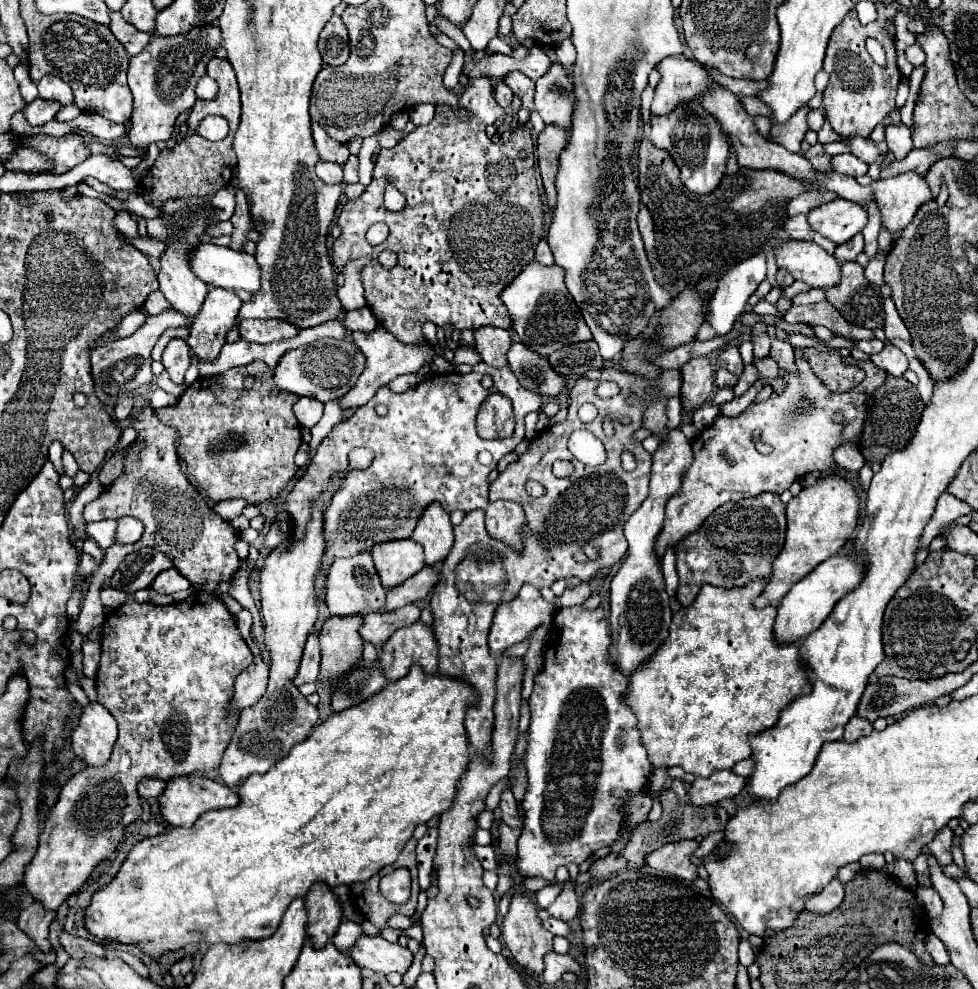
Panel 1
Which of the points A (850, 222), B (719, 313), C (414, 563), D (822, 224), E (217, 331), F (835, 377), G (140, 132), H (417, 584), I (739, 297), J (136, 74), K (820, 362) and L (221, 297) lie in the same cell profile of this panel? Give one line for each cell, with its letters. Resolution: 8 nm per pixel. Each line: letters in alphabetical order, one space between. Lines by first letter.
A D
B I
C
E L
F K
G J
H

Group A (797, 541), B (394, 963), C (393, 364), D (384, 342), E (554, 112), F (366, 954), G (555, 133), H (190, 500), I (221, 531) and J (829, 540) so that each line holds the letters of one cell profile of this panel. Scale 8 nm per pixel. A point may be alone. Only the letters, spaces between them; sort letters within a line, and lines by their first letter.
A J
B F
C D
E
G
H I

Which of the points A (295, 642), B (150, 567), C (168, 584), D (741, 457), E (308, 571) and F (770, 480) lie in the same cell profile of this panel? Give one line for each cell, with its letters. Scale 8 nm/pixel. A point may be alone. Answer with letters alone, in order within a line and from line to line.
A E
B
C
D F

